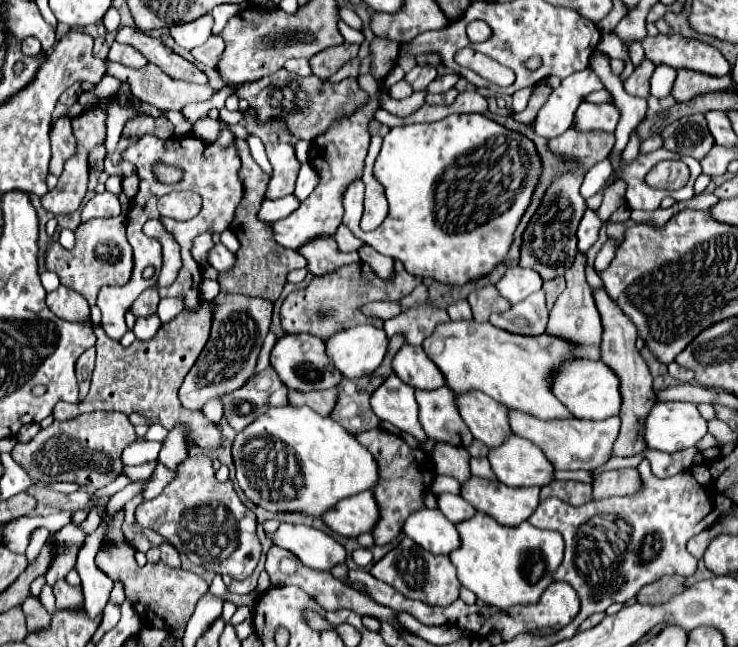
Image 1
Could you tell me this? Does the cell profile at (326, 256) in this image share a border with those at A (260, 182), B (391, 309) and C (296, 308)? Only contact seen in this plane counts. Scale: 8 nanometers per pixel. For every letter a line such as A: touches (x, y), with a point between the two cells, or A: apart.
A: touches (304, 257)
B: apart
C: touches (338, 268)

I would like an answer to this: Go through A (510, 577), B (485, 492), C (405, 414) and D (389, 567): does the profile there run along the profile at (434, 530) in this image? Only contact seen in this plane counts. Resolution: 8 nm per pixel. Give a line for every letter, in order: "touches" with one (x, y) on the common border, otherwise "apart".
A: touches (460, 540)
B: apart
C: apart
D: touches (424, 548)

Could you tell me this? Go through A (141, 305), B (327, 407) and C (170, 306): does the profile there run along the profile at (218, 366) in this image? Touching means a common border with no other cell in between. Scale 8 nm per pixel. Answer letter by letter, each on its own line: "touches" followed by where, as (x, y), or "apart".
A: apart
B: apart
C: apart

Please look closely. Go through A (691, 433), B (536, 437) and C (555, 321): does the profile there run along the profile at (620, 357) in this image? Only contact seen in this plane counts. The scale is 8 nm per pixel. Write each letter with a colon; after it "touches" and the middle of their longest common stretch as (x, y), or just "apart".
A: touches (644, 426)
B: touches (617, 436)
C: touches (600, 321)

